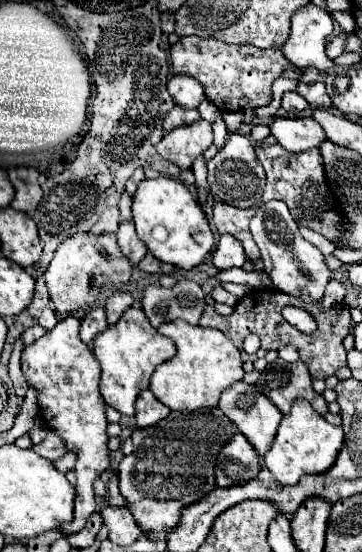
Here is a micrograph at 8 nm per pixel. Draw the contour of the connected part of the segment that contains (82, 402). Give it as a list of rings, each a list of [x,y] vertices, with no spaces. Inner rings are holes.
[[[68,316],[66,320],[58,322],[58,328],[47,332],[40,340],[26,346],[26,350],[22,352],[22,372],[26,380],[38,390],[42,418],[64,438],[68,450],[74,450],[78,454],[78,462],[74,468],[77,476],[74,519],[60,526],[62,536],[76,534],[86,526],[88,516],[96,510],[92,482],[108,468],[110,462],[106,436],[108,422],[104,414],[104,400],[98,390],[100,366],[92,350],[80,339],[79,330],[80,320]]]

